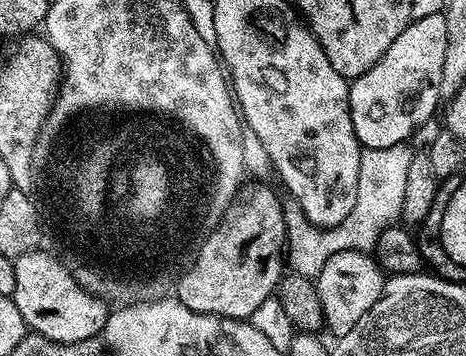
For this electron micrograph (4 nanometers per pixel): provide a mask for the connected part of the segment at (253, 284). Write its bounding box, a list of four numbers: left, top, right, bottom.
[181,189,286,319]

